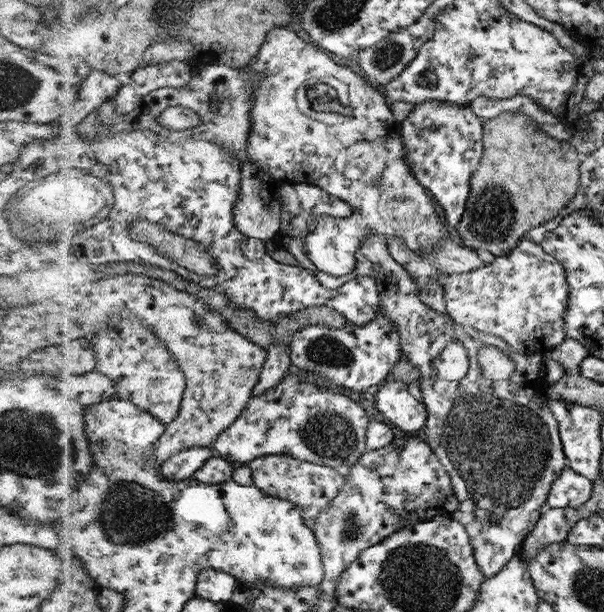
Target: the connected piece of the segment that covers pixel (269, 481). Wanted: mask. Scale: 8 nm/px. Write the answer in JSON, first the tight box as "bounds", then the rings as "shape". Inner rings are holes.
{"bounds":[248,455,348,532],"shape":[[[292,455],[261,456],[248,466],[253,469],[256,484],[270,496],[294,501],[305,510],[305,523],[310,525],[313,532],[316,517],[336,498],[348,478],[338,472],[338,468],[312,464]]]}

